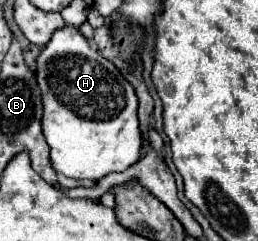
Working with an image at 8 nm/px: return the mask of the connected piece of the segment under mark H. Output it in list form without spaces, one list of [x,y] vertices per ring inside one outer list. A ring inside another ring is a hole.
[[[64,25],[54,31],[52,39],[36,57],[36,81],[42,91],[42,131],[50,145],[52,167],[70,179],[102,179],[112,171],[126,171],[140,159],[140,129],[138,129],[138,99],[132,85],[122,73],[100,55],[98,49],[74,25]]]

